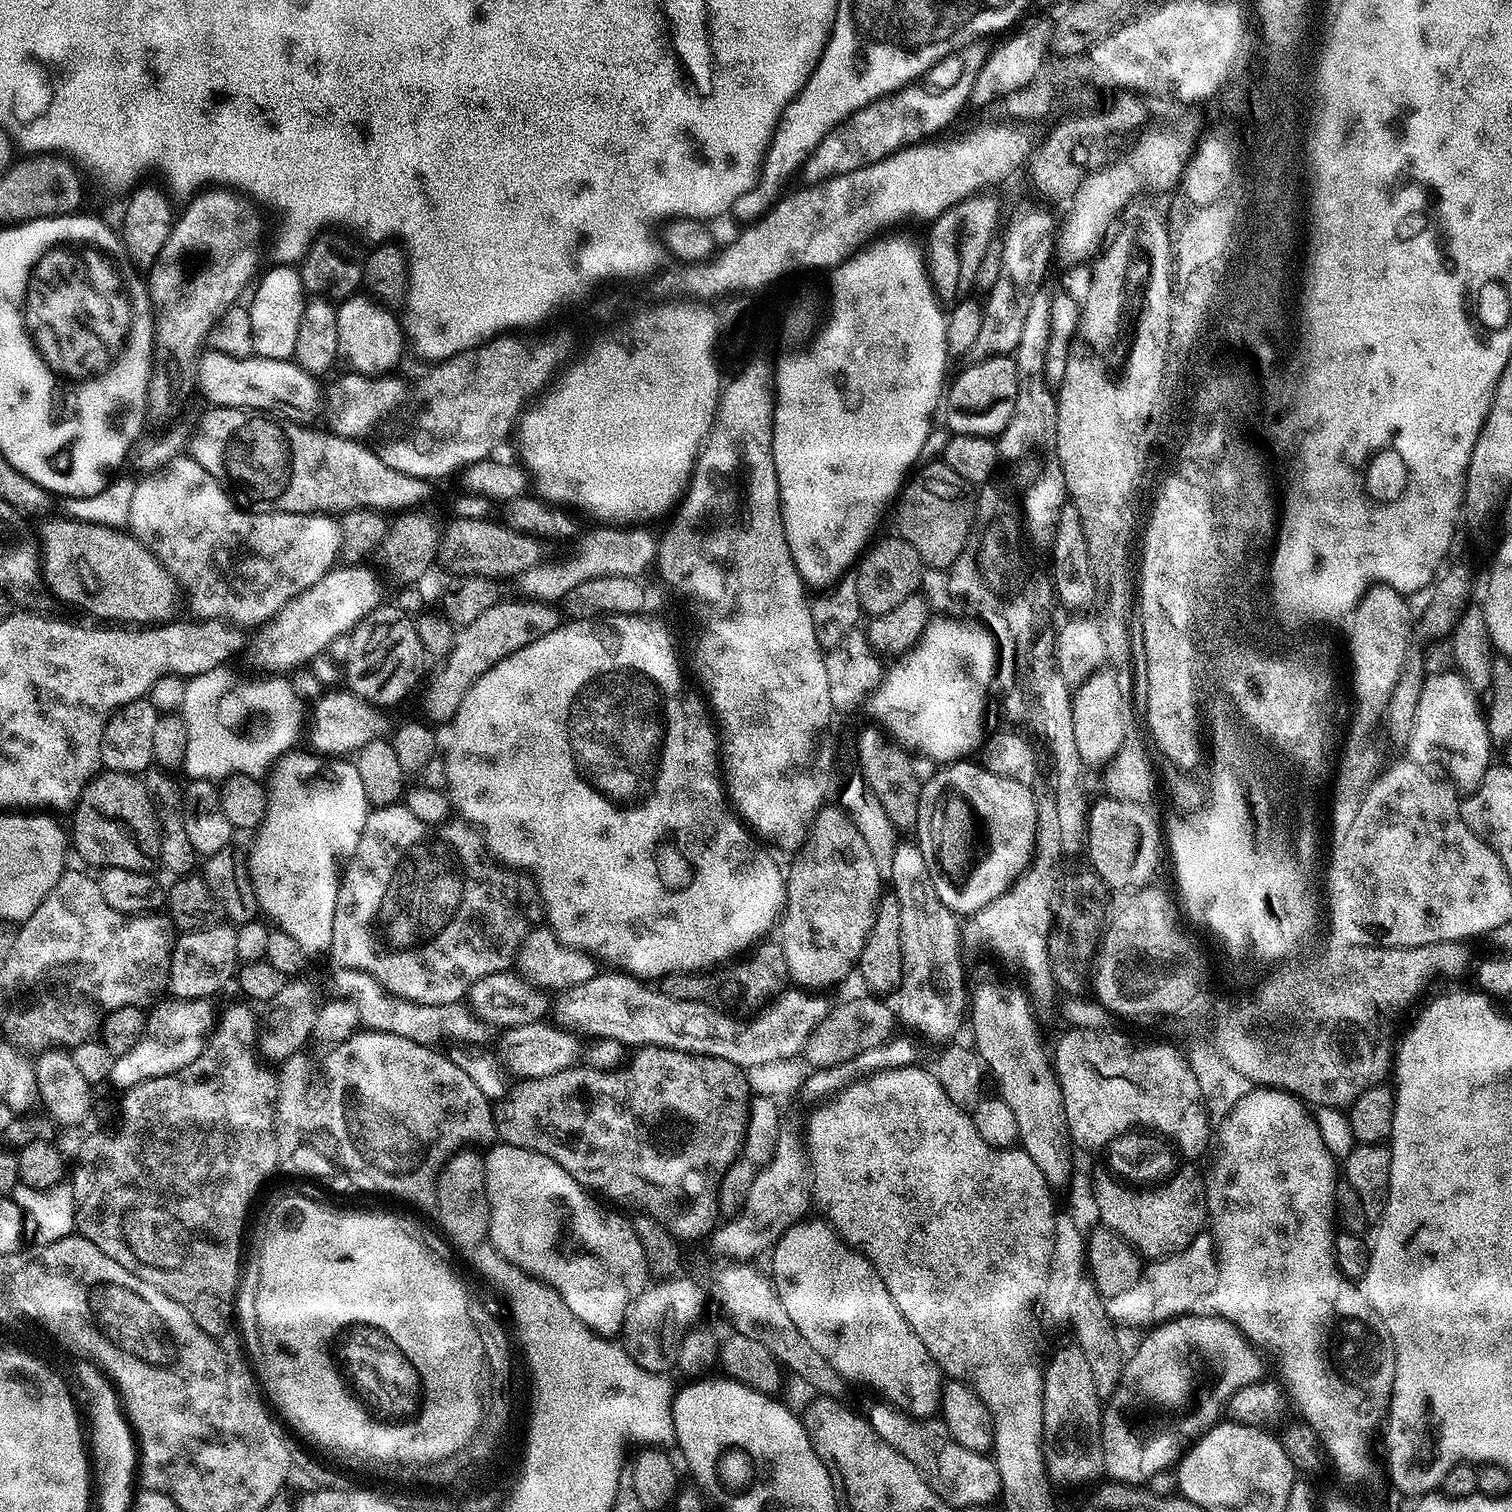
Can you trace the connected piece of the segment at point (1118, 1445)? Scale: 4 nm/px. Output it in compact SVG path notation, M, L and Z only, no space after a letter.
M1215 1314L1200 1315L1178 1316L1165 1324L1155 1325L1137 1346L1136 1353L1125 1359L1121 1382L1112 1396L1112 1410L1107 1411L1104 1421L1104 1471L1113 1481L1144 1486L1154 1474L1169 1471L1189 1445L1221 1423L1228 1400L1238 1394L1238 1390L1265 1379L1265 1357L1261 1349L1237 1324Z

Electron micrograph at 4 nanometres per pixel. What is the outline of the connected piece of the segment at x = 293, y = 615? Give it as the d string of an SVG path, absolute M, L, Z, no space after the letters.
M344 564L334 566L322 578L307 588L302 594L294 597L286 606L274 614L259 629L260 632L260 664L267 673L287 674L294 668L311 665L312 659L320 652L327 652L330 642L339 636L347 636L353 628L357 628L363 620L379 608L380 580L364 564Z

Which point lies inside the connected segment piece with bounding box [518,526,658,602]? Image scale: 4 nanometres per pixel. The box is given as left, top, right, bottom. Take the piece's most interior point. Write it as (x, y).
(630, 553)

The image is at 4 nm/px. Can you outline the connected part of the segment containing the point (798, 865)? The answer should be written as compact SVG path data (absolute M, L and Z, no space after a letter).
M839 806L821 807L812 820L812 828L800 851L795 853L792 869L786 872L786 903L778 924L778 943L786 954L788 975L793 985L804 990L828 990L840 984L860 963L862 946L872 929L876 917L876 903L882 895L882 881L870 856L865 839L858 828Z

